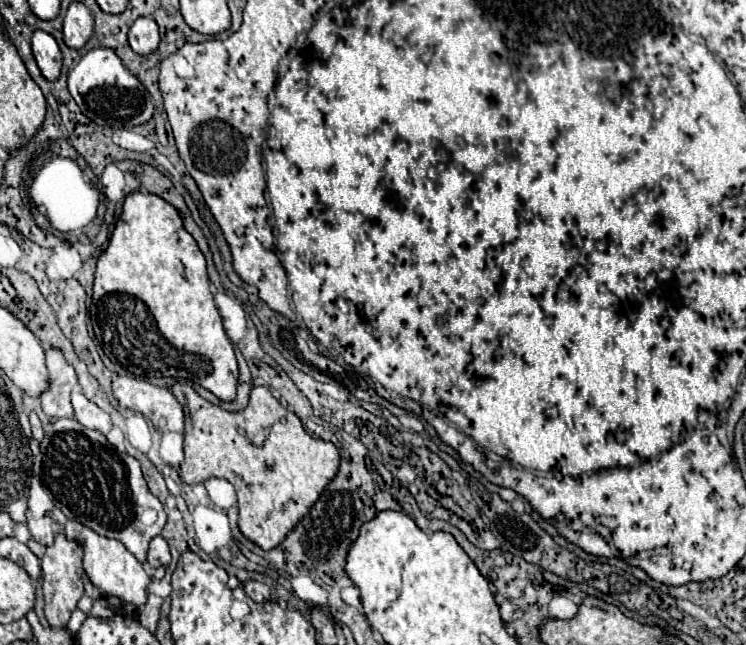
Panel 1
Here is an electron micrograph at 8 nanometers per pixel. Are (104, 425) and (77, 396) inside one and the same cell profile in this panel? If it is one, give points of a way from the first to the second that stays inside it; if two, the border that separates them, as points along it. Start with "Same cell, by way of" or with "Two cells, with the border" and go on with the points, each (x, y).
Same cell, by way of (83, 414)

